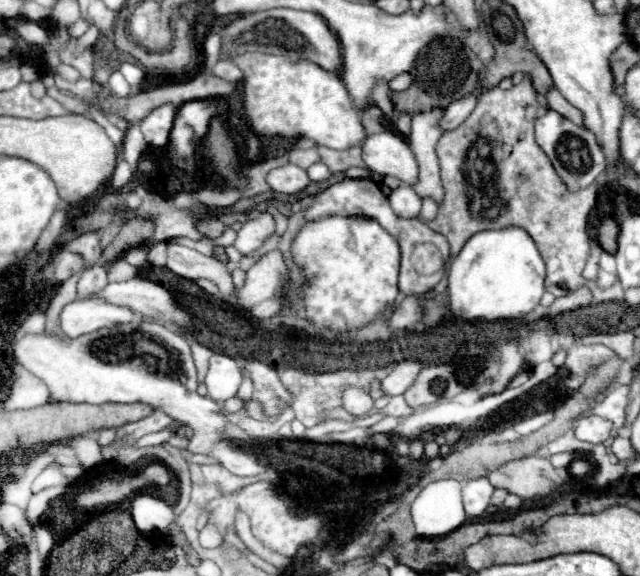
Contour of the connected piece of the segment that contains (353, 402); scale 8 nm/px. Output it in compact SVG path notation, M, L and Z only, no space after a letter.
M348 386L348 388L342 392L342 404L344 404L352 414L364 416L364 414L368 414L368 412L372 410L374 400L372 400L372 396L370 396L364 388Z

